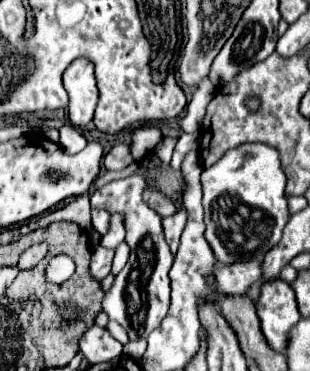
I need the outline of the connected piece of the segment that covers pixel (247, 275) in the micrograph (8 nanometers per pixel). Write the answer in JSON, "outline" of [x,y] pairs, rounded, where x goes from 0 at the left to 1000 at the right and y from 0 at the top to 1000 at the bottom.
{"outline":[[[697,706],[690,717],[697,744],[697,776],[723,792],[794,792],[819,760],[845,749],[845,706],[755,706],[735,717],[710,717]]]}

